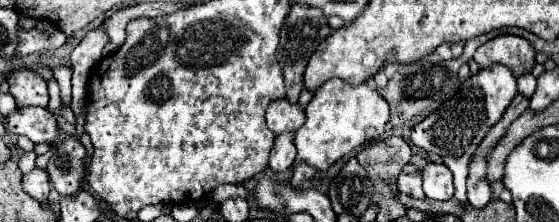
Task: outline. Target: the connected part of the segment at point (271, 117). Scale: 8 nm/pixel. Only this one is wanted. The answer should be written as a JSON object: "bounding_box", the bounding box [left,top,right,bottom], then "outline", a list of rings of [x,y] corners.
{"bounding_box":[267,97,305,135],"outline":[[[287,97],[269,103],[267,127],[271,131],[275,131],[275,135],[279,135],[283,131],[295,133],[297,127],[301,127],[301,123],[305,123],[305,111],[297,103],[289,103]]]}

